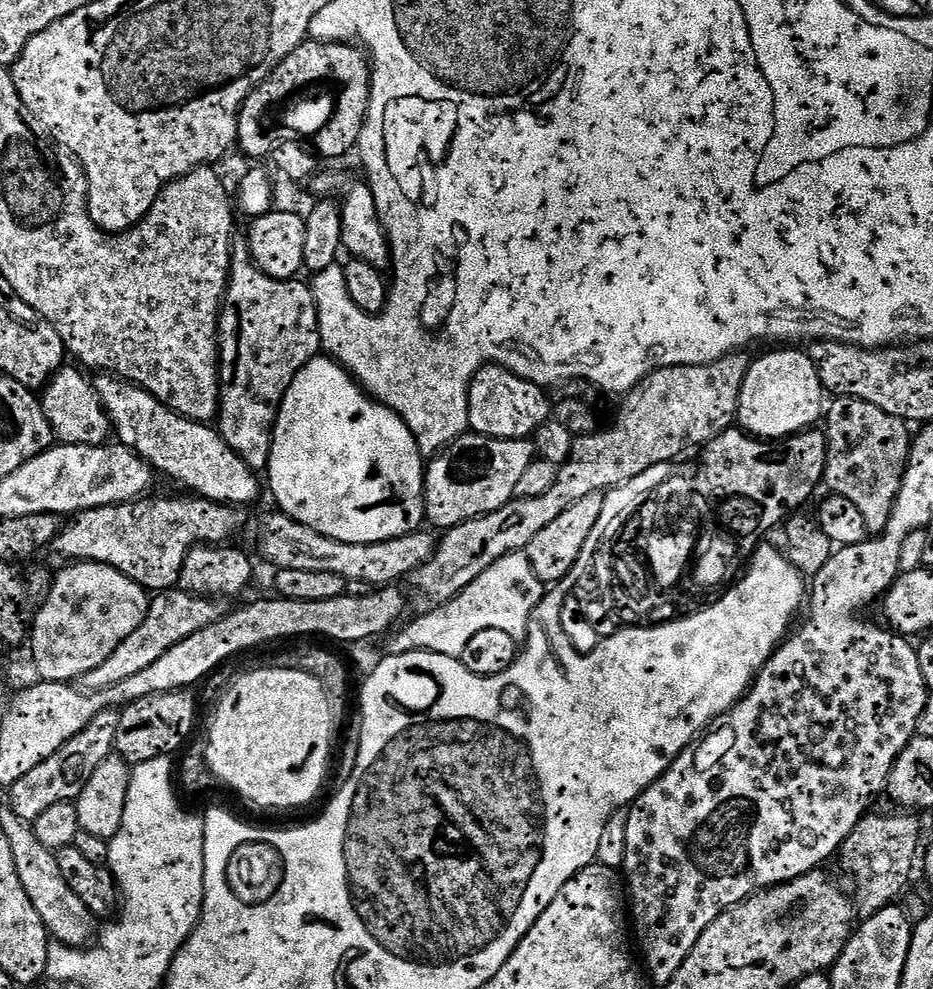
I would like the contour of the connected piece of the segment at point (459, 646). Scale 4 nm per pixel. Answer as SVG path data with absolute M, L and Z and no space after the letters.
M523 551L497 555L496 560L452 599L449 604L435 607L426 618L412 624L404 633L393 638L386 649L387 655L407 652L433 652L447 656L462 654L470 638L482 630L506 630L510 638L520 642L527 637L528 623L538 602L546 595L546 585L534 574Z

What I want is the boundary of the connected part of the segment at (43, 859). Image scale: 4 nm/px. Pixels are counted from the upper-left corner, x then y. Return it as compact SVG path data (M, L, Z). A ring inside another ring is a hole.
M28 826L16 827L20 828L8 828L8 841L16 859L16 869L24 880L24 886L31 894L44 925L48 928L49 937L57 944L65 944L67 948L83 949L91 945L98 918L86 906L86 902L82 902L82 898L78 898L78 894L74 894L74 890L66 886L66 878L62 878L62 870L58 870L55 855L41 847L36 841L33 829Z

